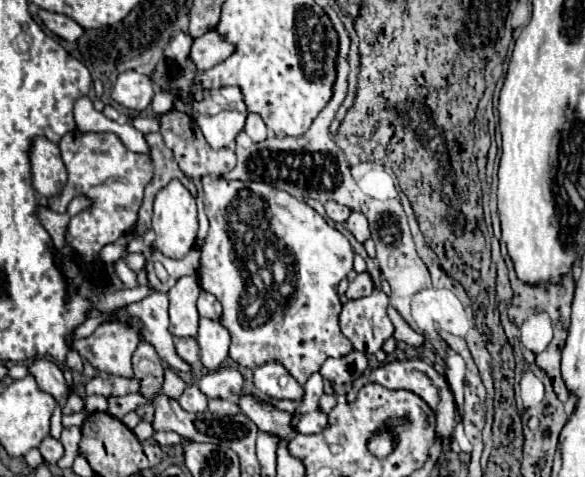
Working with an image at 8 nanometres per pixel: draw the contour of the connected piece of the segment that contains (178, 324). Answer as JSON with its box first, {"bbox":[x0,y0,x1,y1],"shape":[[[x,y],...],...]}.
{"bbox":[167,276,199,336],"shape":[[[183,276],[167,292],[169,296],[169,332],[173,336],[197,336],[199,312],[195,308],[199,296],[199,280],[195,276]]]}

